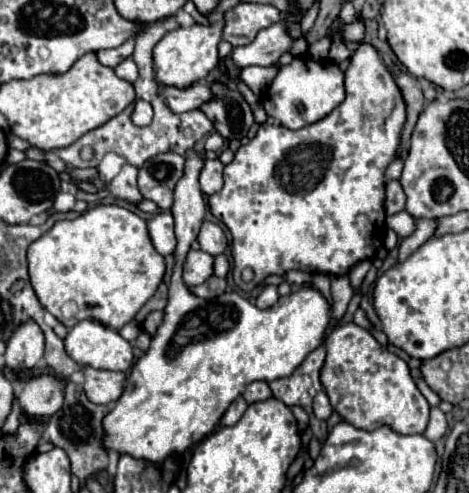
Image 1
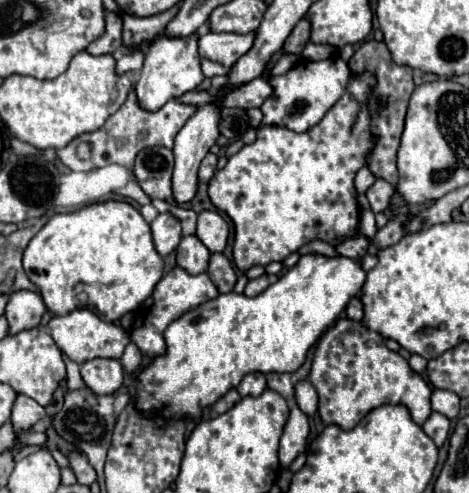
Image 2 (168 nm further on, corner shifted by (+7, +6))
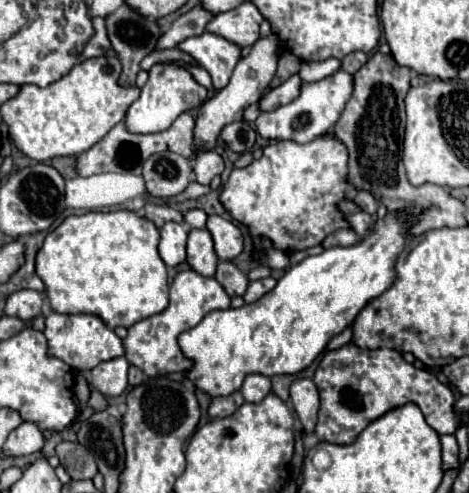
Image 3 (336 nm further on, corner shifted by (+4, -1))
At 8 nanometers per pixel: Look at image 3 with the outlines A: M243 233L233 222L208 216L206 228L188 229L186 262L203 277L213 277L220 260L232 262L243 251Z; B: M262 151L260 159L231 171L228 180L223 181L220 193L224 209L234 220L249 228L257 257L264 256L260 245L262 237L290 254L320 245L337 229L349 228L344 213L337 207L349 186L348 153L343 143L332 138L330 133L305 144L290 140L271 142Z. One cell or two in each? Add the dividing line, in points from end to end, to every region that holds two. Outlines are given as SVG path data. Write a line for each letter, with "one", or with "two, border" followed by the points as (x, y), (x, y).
A: two, border (206, 227), (213, 240), (214, 252), (220, 259)
B: one

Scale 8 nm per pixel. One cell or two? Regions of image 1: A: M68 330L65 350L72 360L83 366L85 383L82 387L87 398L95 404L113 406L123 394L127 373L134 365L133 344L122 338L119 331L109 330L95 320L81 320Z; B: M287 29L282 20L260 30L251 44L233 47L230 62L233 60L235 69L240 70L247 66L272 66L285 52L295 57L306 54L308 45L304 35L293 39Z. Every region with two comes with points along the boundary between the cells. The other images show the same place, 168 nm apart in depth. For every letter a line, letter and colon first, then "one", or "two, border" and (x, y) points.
A: two, border (83, 367), (90, 365), (103, 369), (121, 370), (126, 373)
B: one

